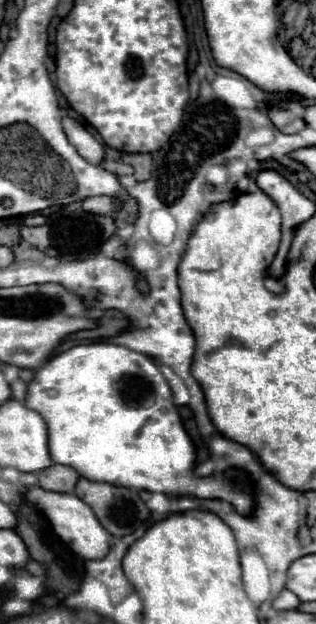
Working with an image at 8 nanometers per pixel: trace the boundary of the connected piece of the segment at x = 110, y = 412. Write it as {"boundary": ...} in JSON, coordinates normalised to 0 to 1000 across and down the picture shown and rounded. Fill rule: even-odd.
{"boundary":[[[288,548],[288,551],[250,551],[231,554],[180,571],[168,571],[161,577],[149,577],[104,603],[104,609],[85,619],[85,638],[79,638],[79,651],[104,654],[111,660],[130,663],[130,670],[149,676],[155,686],[155,728],[168,734],[168,740],[180,744],[206,744],[225,747],[250,756],[250,763],[275,766],[275,769],[301,769],[301,772],[345,772],[345,776],[370,776],[370,779],[402,779],[402,782],[434,782],[434,785],[472,785],[472,788],[509,788],[509,792],[554,792],[554,795],[623,795],[623,798],[693,798],[693,801],[718,801],[725,808],[744,811],[750,821],[763,824],[788,824],[801,814],[801,772],[782,763],[782,756],[756,756],[756,753],[725,753],[712,756],[712,763],[661,763],[661,766],[623,766],[611,763],[611,744],[617,744],[617,718],[604,712],[604,702],[592,699],[573,670],[560,663],[560,654],[547,647],[547,635],[541,635],[541,622],[522,609],[522,603],[503,596],[503,590],[491,587],[491,580],[440,564],[421,564],[396,554],[370,554],[370,551],[345,551],[345,548]]]}

